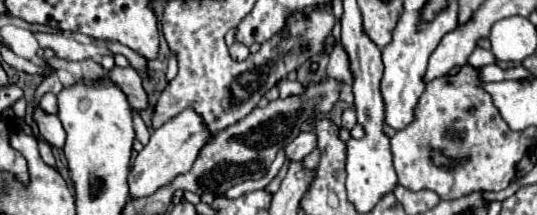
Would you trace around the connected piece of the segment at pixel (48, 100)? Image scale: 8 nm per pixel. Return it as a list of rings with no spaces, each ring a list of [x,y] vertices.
[[[44,94],[38,102],[38,108],[42,108],[42,112],[46,114],[56,114],[56,96],[54,94]]]

